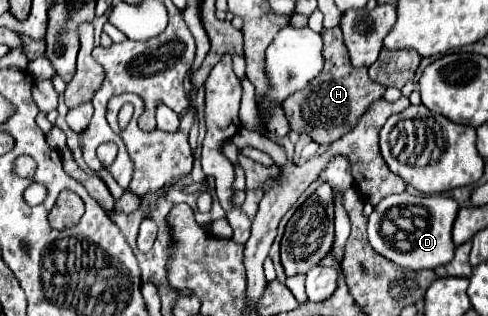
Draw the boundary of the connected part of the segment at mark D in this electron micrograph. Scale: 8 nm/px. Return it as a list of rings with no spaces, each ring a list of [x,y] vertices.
[[[401,192],[401,194],[387,196],[385,200],[381,200],[375,206],[373,214],[369,216],[369,222],[367,222],[369,244],[373,246],[375,252],[379,252],[387,260],[399,264],[401,268],[425,270],[425,268],[445,266],[453,260],[453,252],[455,252],[455,244],[451,240],[451,228],[453,228],[453,222],[457,218],[457,212],[459,212],[459,204],[453,198],[439,196],[439,194],[435,194],[435,196],[413,196],[409,192]]]

